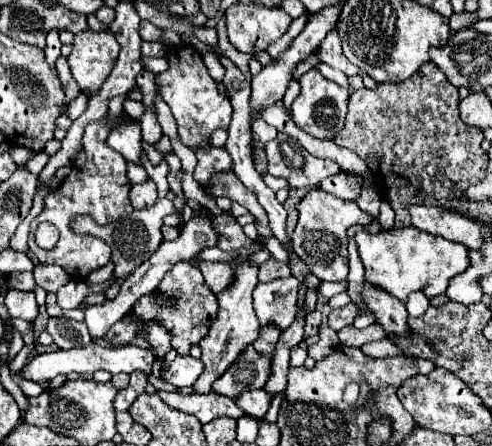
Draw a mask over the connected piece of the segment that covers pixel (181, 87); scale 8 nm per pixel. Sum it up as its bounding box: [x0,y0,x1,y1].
[156,44,232,150]

